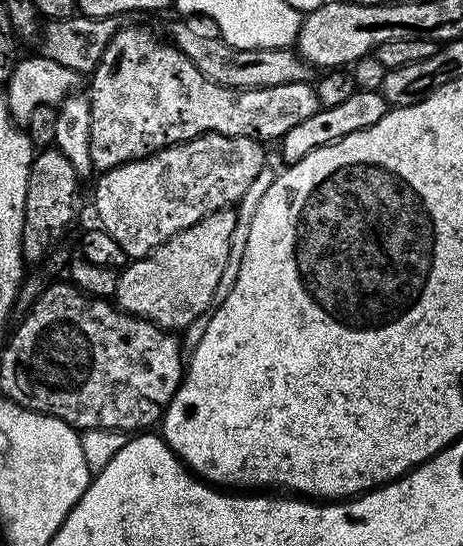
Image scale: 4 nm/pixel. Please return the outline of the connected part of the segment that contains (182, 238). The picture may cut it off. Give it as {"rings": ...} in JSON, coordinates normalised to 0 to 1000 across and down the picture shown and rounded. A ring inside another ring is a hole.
{"rings":[[[512,383],[469,385],[415,418],[391,421],[315,471],[287,474],[255,504],[244,544],[255,566],[294,582],[317,582],[369,608],[393,608],[428,581],[434,584],[456,566],[467,520],[484,505],[484,484],[492,484],[497,441],[512,408]]]}

